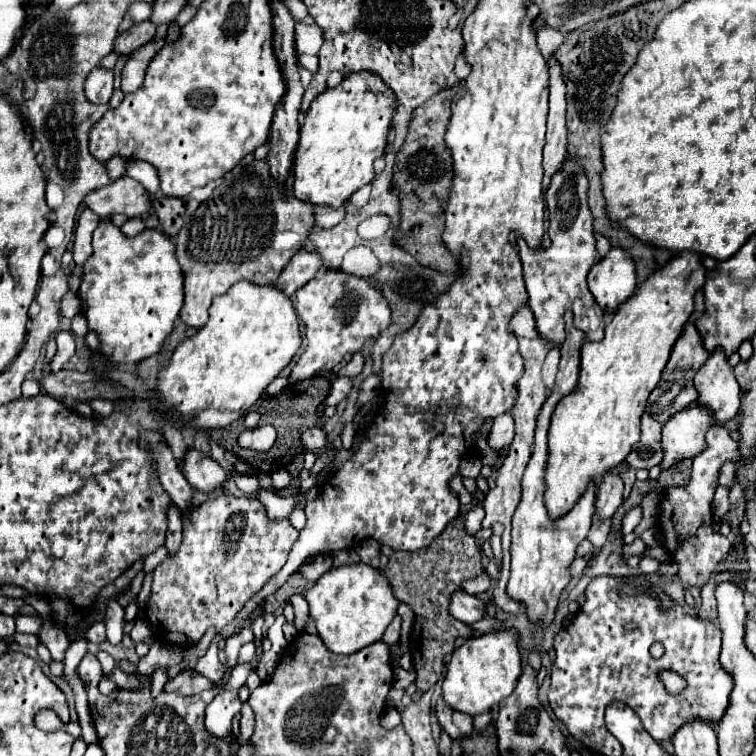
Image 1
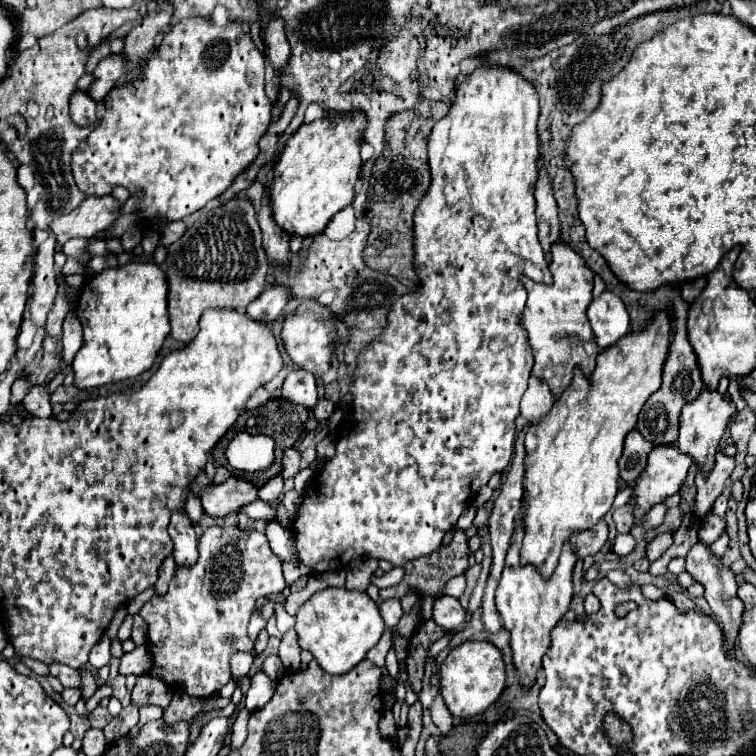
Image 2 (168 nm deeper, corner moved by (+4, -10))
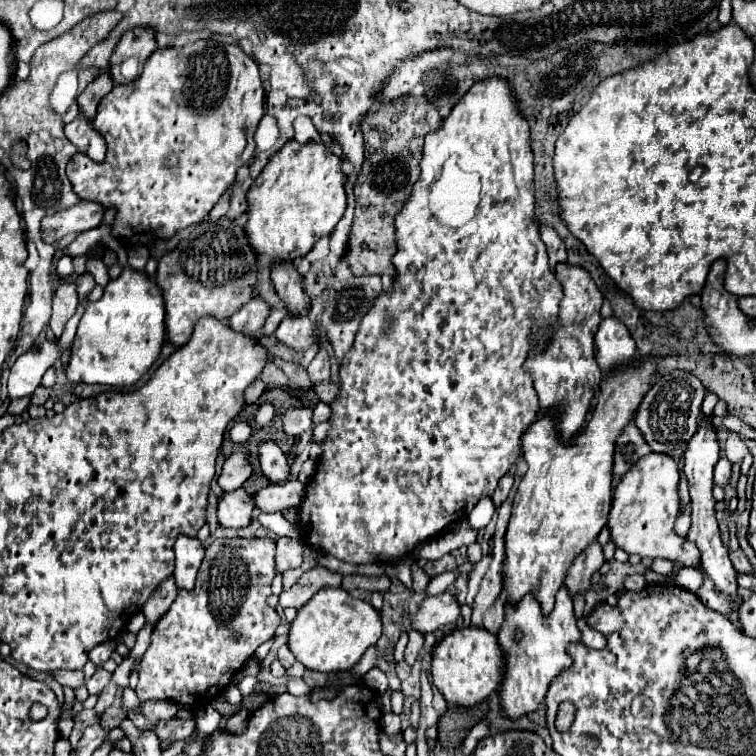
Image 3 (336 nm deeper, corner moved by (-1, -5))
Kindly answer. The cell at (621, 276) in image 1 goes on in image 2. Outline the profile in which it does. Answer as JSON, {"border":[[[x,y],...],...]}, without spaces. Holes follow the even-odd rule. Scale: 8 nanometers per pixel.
{"border":[[[603,291],[589,305],[589,321],[593,339],[599,349],[607,349],[615,345],[629,333],[629,313],[617,295],[611,291]]]}

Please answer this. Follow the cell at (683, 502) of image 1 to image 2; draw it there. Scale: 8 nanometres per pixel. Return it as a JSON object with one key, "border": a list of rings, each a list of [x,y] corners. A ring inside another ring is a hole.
{"border":[[[717,451],[715,459],[717,459],[717,461],[715,461],[715,467],[713,467],[711,475],[701,477],[701,471],[697,471],[697,479],[695,479],[695,483],[697,483],[695,515],[697,515],[697,517],[705,517],[705,515],[711,511],[715,499],[723,493],[725,483],[727,483],[729,475],[731,475],[731,471],[733,471],[733,467],[735,467],[735,459],[723,455],[721,451]]]}

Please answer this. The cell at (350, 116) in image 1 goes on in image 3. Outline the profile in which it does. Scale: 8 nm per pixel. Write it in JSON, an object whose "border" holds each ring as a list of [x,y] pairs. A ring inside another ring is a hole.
{"border":[[[290,140],[282,150],[278,150],[262,174],[254,180],[248,190],[248,212],[250,218],[246,222],[246,234],[250,246],[258,254],[258,266],[266,266],[278,260],[294,260],[296,256],[304,256],[312,250],[320,236],[326,236],[334,230],[346,210],[346,176],[342,172],[342,156],[328,150],[326,142],[310,140],[300,144],[298,140]]]}

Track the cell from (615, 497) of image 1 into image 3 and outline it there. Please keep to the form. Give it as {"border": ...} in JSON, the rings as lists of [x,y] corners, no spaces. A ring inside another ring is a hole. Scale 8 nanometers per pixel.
{"border":[[[594,538],[594,542],[590,542],[590,546],[586,546],[586,552],[578,554],[578,558],[574,558],[568,574],[566,574],[566,588],[570,590],[570,594],[574,596],[576,592],[588,590],[590,588],[590,576],[604,564],[604,554],[602,554],[602,546],[600,542]]]}

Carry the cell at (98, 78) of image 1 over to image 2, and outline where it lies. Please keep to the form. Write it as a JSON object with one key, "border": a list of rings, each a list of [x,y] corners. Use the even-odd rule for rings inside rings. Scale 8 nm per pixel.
{"border":[[[77,91],[71,95],[71,119],[79,127],[87,127],[97,121],[97,103],[89,99],[87,91]]]}

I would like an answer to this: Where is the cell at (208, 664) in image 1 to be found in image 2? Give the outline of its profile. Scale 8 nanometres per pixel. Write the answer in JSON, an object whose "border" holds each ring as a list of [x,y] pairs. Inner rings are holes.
{"border":[[[209,527],[209,529],[205,529],[203,537],[199,539],[199,559],[197,559],[197,563],[195,563],[193,567],[181,567],[181,569],[177,569],[175,577],[173,577],[171,583],[169,583],[167,595],[163,595],[163,597],[153,597],[153,599],[147,601],[147,603],[143,605],[143,609],[139,611],[139,615],[145,619],[145,623],[147,623],[147,627],[149,627],[149,631],[147,631],[147,647],[149,647],[149,653],[151,653],[151,657],[153,657],[153,667],[151,667],[149,675],[161,679],[165,685],[169,685],[169,687],[173,687],[173,689],[179,689],[179,691],[183,691],[183,693],[187,693],[187,695],[191,695],[191,697],[207,699],[207,697],[211,697],[213,693],[219,693],[219,691],[225,687],[225,683],[231,679],[231,671],[229,671],[231,655],[237,653],[237,651],[253,651],[253,643],[251,643],[251,639],[247,637],[247,625],[249,625],[249,617],[251,617],[251,611],[253,611],[257,599],[263,597],[263,595],[269,595],[269,593],[281,593],[281,591],[285,589],[285,585],[287,585],[287,583],[285,583],[285,579],[283,579],[281,561],[279,561],[279,557],[271,551],[271,547],[269,547],[269,543],[267,543],[267,537],[265,537],[263,533],[257,533],[257,531],[251,531],[251,529],[243,529],[243,531],[241,531],[241,529],[237,529],[237,527]],[[227,635],[235,635],[235,641],[233,641],[233,643],[227,643],[227,641],[225,641]]]}

